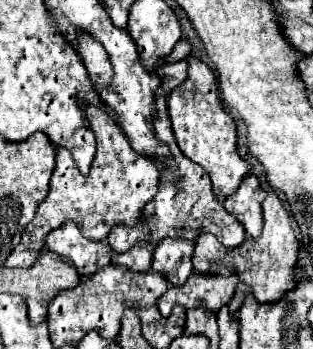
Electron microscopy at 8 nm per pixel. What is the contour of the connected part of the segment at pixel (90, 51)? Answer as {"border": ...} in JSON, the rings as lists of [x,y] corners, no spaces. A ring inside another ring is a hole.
{"border":[[[80,31],[78,39],[76,39],[76,49],[78,49],[80,59],[86,65],[92,85],[94,87],[110,85],[112,77],[114,77],[114,69],[108,61],[108,53],[104,53],[104,47],[100,45],[100,41],[96,41],[90,33]]]}

